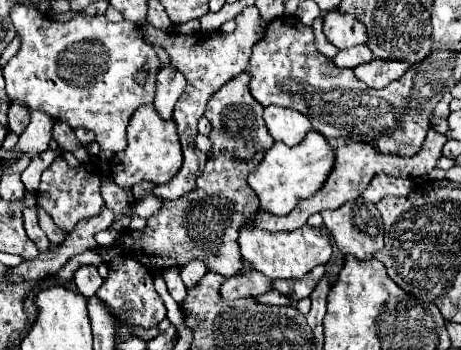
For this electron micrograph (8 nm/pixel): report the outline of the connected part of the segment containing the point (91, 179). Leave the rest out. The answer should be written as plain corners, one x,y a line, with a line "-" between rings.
52,163
44,171
42,185
40,185
40,207
52,217
52,221
62,231
68,231
68,233
76,227
80,219
94,217
104,207
104,199
100,195
102,175
90,163
82,163
82,179
76,179
74,177
76,173
78,169
70,169
66,163

